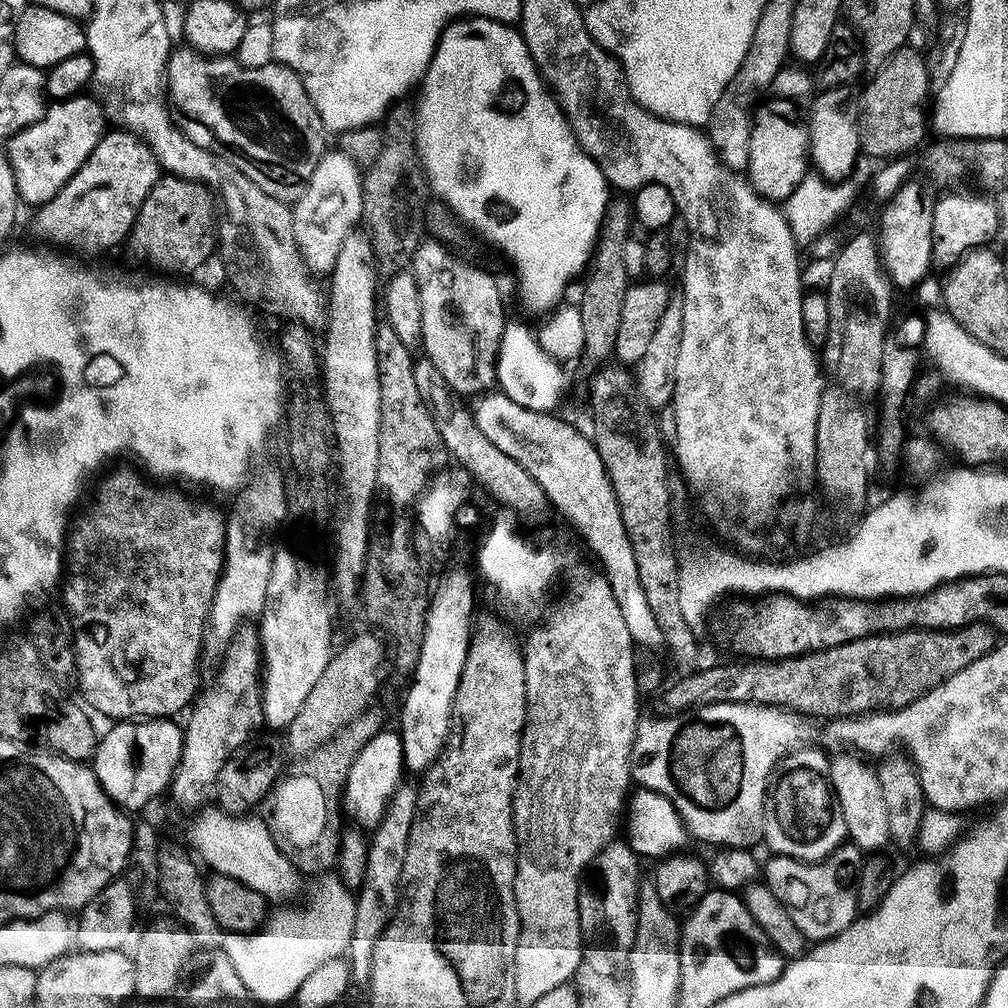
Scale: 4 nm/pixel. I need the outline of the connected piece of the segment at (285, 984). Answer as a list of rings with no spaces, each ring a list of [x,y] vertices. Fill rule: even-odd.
[[[324,874],[319,877],[316,889],[312,892],[312,908],[292,908],[284,906],[267,917],[266,923],[259,930],[250,933],[234,932],[225,935],[222,951],[234,962],[234,970],[238,970],[238,978],[246,986],[249,997],[253,1001],[261,1000],[264,1004],[280,1004],[283,1000],[291,1001],[295,997],[298,986],[306,982],[306,977],[313,970],[318,970],[322,962],[330,962],[330,958],[344,956],[354,930],[356,917],[356,897],[339,875]]]

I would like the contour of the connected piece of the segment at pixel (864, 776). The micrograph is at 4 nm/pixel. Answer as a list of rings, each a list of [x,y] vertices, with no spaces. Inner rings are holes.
[[[836,754],[830,760],[830,779],[836,801],[846,822],[847,839],[865,854],[876,854],[892,840],[886,803],[879,786],[877,769],[867,759],[856,754]],[[836,756],[836,757],[835,757]],[[860,759],[860,760],[859,760]]]

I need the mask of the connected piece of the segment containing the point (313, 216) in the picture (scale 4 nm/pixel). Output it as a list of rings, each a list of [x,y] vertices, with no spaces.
[[[339,148],[327,149],[315,166],[313,179],[291,207],[295,242],[305,269],[314,276],[326,274],[339,263],[345,239],[359,225],[362,210],[362,170]]]

